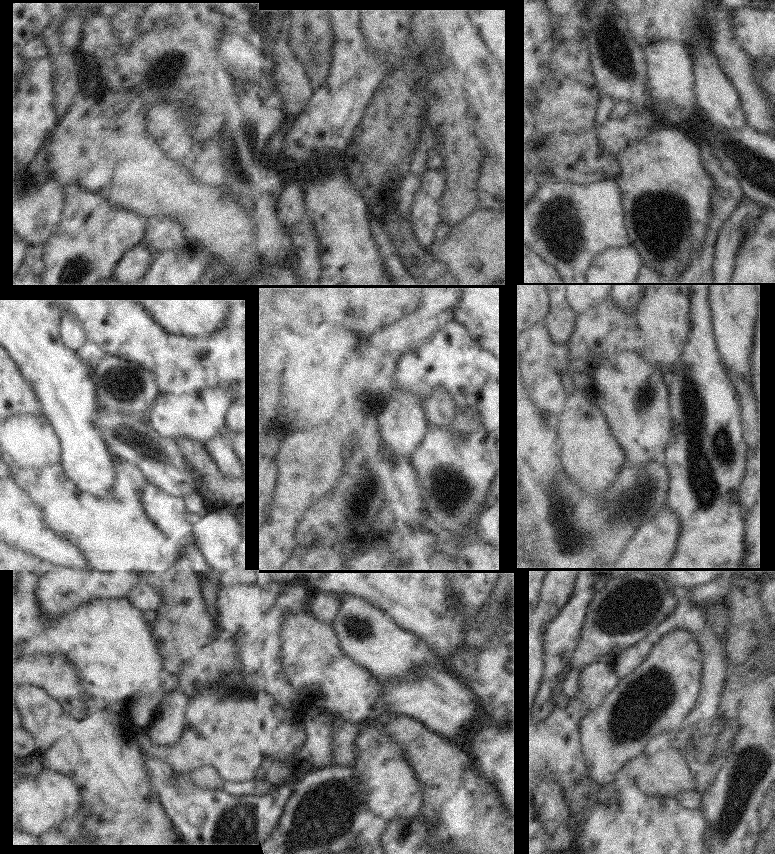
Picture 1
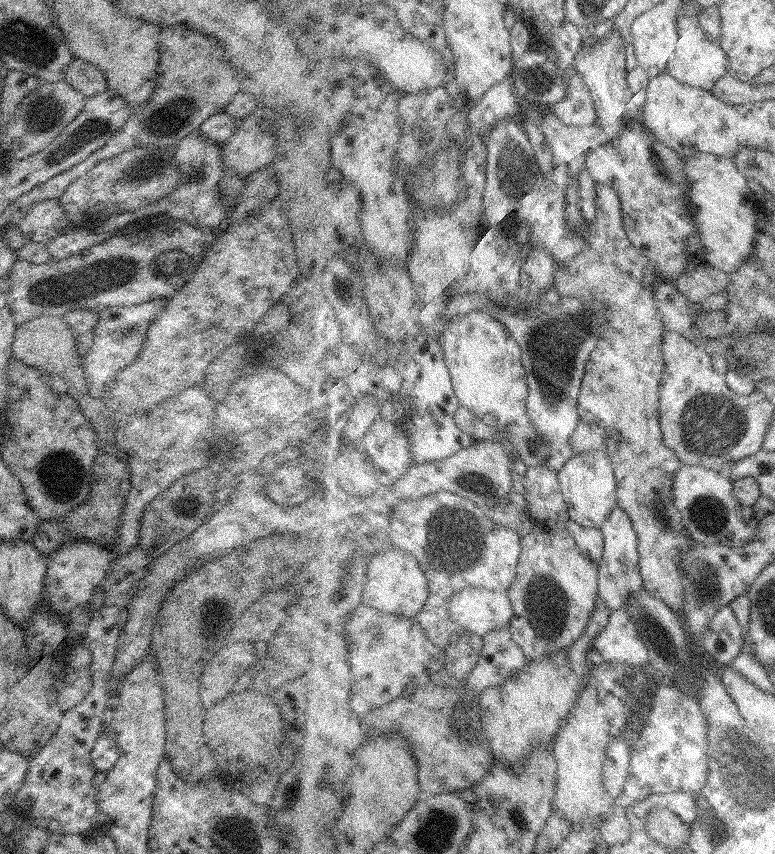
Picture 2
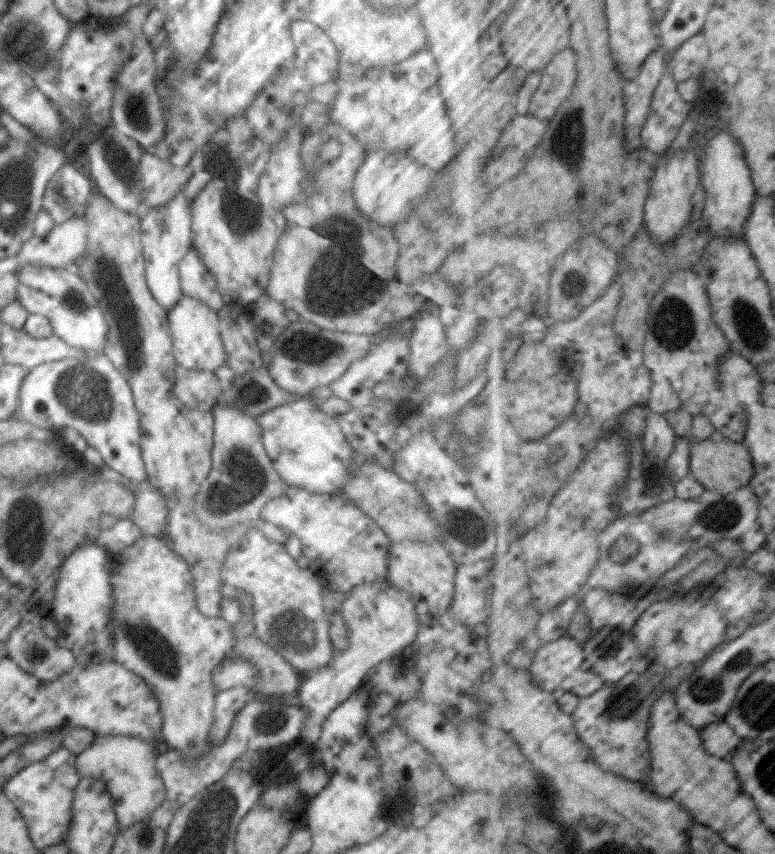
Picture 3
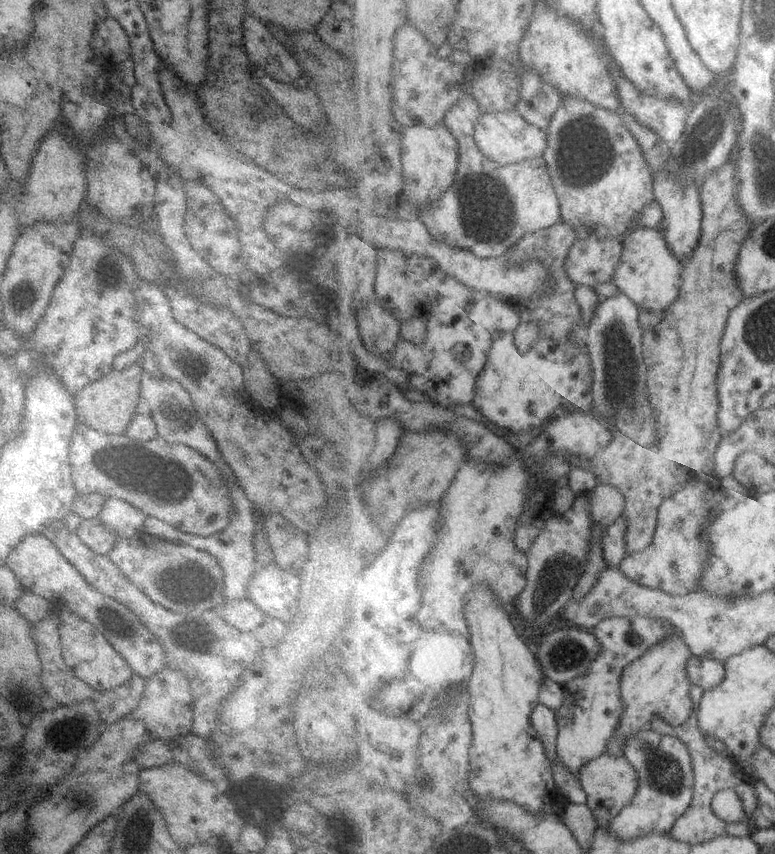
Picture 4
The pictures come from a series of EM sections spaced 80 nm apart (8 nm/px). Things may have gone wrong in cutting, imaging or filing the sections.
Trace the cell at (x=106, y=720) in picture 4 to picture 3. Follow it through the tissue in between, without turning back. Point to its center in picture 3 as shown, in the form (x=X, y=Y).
(x=722, y=740)

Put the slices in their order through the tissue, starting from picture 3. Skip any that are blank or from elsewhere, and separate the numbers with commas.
3, 2, 4, 1

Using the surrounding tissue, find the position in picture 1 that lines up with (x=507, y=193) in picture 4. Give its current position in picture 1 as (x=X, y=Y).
(x=591, y=231)

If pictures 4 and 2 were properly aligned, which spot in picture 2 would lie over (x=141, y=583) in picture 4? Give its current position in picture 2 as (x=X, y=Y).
(x=90, y=179)

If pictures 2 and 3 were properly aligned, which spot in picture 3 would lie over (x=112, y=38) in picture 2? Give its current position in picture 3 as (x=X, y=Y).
(x=704, y=781)

